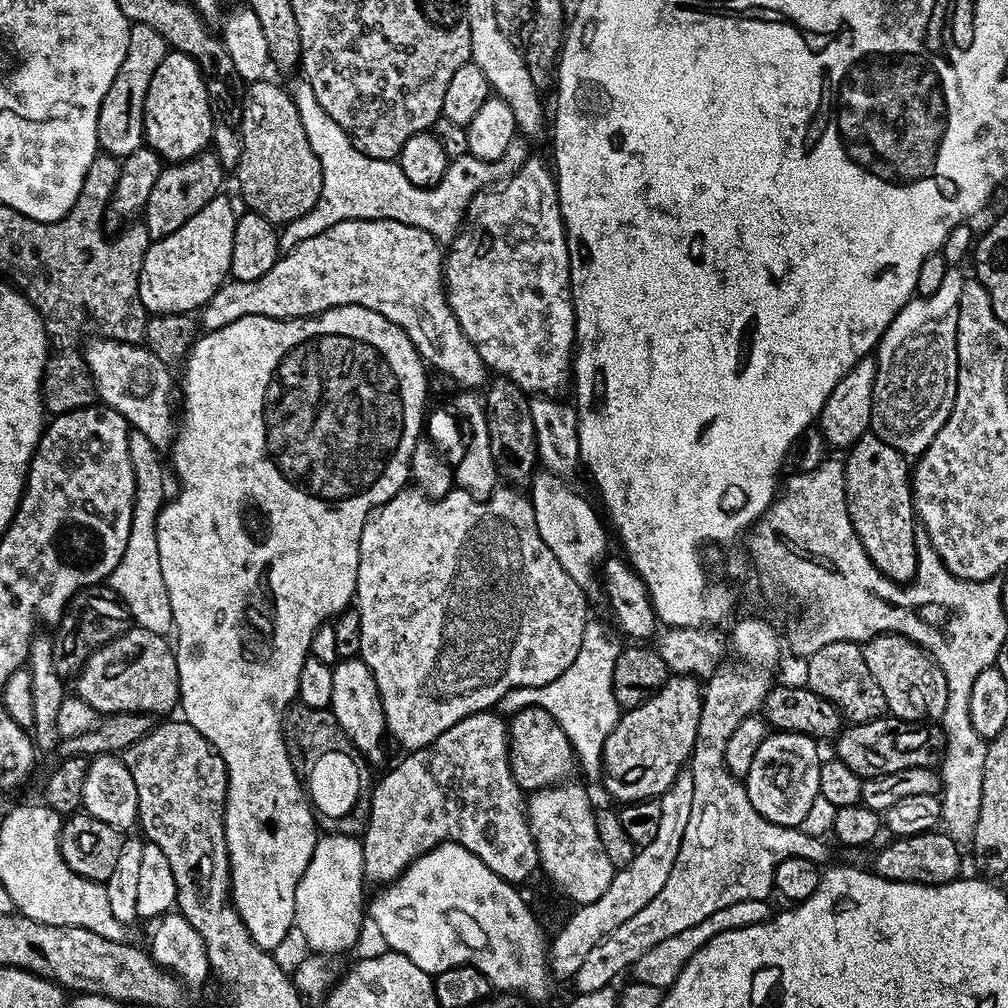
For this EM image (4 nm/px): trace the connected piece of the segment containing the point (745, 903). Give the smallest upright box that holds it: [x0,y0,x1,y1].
[634,899,772,990]

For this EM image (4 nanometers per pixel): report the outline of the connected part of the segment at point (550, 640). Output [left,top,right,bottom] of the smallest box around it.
[354,486,590,749]

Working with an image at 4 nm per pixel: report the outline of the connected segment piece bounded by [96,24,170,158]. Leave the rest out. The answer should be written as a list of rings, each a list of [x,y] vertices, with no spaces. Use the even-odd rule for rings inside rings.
[[[132,24],[128,29],[128,49],[126,58],[122,58],[122,66],[118,66],[118,74],[114,74],[114,82],[110,82],[110,90],[106,90],[106,98],[102,98],[102,106],[98,110],[98,138],[96,143],[101,153],[112,158],[123,158],[134,154],[145,143],[144,139],[144,103],[146,90],[150,90],[150,78],[154,78],[154,70],[162,63],[170,51],[170,45],[154,30],[145,24]]]

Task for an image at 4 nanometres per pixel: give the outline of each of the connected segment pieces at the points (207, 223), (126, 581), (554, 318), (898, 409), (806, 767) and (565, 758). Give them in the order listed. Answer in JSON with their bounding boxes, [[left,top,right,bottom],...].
[[138,195,238,316],[110,429,173,637],[444,156,576,397],[871,266,966,458],[745,731,822,828],[508,707,574,794]]

